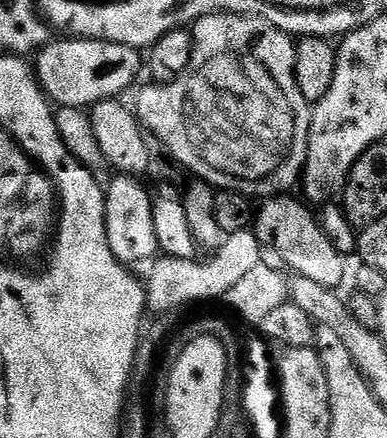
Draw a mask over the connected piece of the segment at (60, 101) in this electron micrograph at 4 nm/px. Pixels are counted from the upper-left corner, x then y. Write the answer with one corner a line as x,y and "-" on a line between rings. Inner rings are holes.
55,38
41,49
37,59
39,61
34,61
33,67
43,87
43,94
52,105
59,108
87,110
102,100
122,97
122,92
138,78
139,71
142,73
145,68
140,49
110,44
104,40

